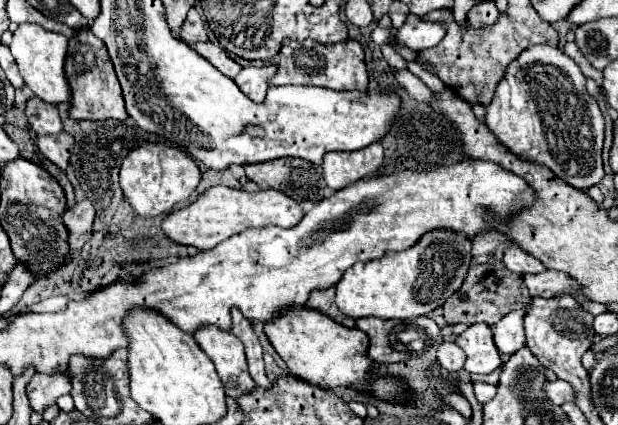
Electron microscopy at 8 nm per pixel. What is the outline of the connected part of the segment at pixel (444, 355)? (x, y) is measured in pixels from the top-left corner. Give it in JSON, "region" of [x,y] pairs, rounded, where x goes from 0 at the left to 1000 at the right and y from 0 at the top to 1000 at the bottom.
{"region":[[[722,802],[709,816],[706,840],[709,840],[709,854],[712,854],[722,873],[728,873],[728,878],[744,873],[748,859],[751,859],[751,849],[754,849],[751,826],[748,826],[738,807],[722,807]]]}

